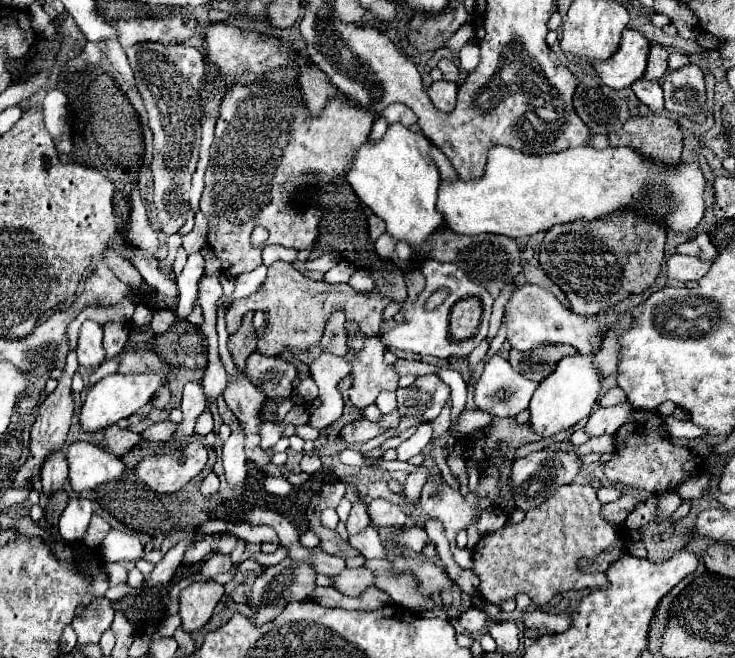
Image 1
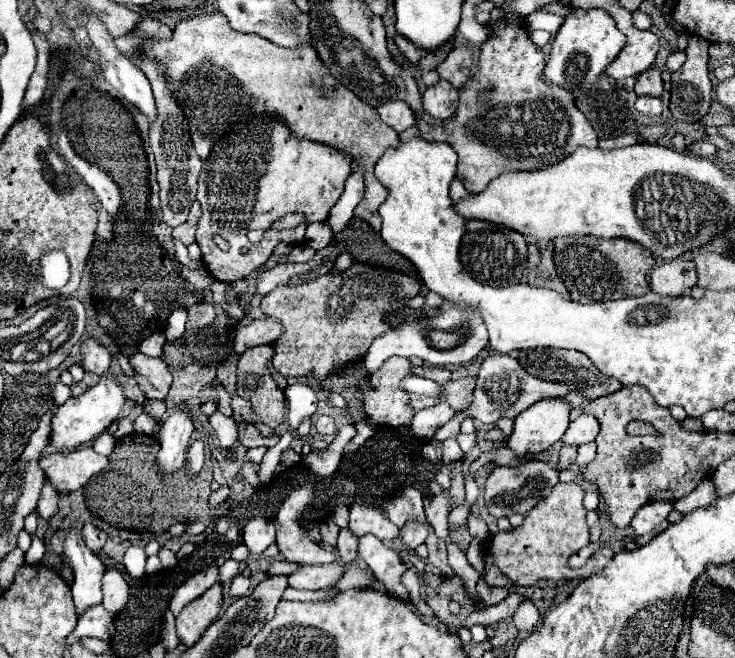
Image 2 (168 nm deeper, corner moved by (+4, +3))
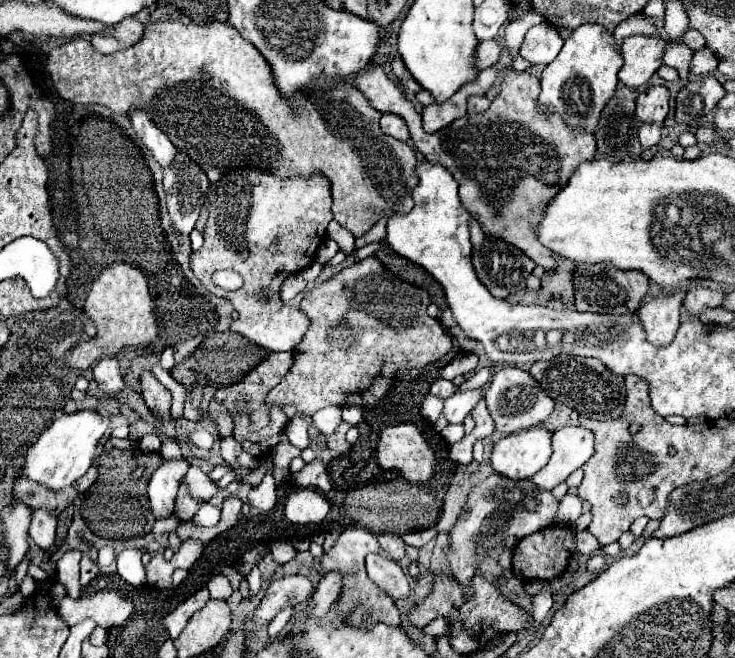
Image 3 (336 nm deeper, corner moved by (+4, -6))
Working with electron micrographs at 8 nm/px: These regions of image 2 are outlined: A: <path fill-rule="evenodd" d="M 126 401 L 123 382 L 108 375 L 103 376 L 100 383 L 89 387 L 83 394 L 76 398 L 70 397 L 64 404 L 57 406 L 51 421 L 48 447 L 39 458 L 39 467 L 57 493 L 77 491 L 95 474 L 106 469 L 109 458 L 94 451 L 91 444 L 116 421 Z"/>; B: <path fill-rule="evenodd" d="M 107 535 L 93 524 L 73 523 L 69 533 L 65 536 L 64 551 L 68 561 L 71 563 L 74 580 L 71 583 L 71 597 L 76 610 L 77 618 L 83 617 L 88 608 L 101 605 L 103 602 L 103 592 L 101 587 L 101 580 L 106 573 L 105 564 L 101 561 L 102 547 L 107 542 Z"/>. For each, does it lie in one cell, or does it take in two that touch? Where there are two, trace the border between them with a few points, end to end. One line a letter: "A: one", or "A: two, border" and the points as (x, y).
A: two, border (90, 445), (84, 445), (67, 453), (46, 450)
B: two, border (83, 525), (80, 530), (82, 540), (92, 552), (99, 555)

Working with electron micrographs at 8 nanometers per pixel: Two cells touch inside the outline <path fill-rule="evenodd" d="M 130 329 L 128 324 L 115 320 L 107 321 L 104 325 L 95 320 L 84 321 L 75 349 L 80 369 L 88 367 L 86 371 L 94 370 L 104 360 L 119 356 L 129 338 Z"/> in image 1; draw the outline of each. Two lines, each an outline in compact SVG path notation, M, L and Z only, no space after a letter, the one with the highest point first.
M87 320L82 323L79 332L75 349L78 364L82 370L84 367L88 367L86 371L94 370L105 360L102 327L95 320Z
M107 321L101 325L103 332L103 347L105 349L105 360L108 361L119 356L124 350L124 344L129 338L130 326L124 322Z

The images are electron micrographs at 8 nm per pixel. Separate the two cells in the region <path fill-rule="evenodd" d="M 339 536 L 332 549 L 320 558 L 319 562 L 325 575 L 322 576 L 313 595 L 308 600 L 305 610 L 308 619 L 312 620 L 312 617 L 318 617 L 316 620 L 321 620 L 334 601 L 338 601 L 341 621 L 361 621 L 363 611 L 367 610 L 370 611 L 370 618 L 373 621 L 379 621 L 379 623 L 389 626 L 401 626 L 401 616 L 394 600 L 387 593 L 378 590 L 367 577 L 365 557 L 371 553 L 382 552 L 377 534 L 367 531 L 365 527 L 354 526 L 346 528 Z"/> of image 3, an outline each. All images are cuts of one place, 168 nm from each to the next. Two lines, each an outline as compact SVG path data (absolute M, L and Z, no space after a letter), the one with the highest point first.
M350 527L341 532L336 543L328 553L324 553L319 561L325 572L341 570L343 572L343 589L339 594L341 621L361 621L363 611L370 611L370 618L389 626L401 626L401 616L398 608L387 593L378 590L367 577L365 557L371 553L382 552L377 534L367 531L365 527Z
M341 570L325 572L319 582L305 610L310 620L312 617L318 617L316 620L324 618L329 607L334 601L339 600L339 594L343 589L343 572Z

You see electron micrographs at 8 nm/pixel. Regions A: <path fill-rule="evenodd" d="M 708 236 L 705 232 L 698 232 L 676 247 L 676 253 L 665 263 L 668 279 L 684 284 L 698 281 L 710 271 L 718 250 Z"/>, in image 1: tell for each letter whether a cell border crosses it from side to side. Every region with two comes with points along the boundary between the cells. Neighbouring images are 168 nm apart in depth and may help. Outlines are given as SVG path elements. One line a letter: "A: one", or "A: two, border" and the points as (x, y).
A: two, border (676, 252), (695, 255), (712, 261)

